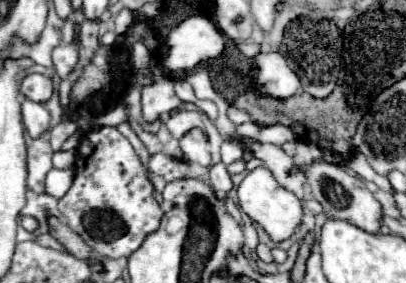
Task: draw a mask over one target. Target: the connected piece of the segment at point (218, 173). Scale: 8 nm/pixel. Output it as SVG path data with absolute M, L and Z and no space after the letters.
M217 163L211 167L209 171L209 181L211 181L211 187L217 191L217 195L227 195L231 189L233 189L233 183L231 183L231 177L227 173L227 165L225 163Z

